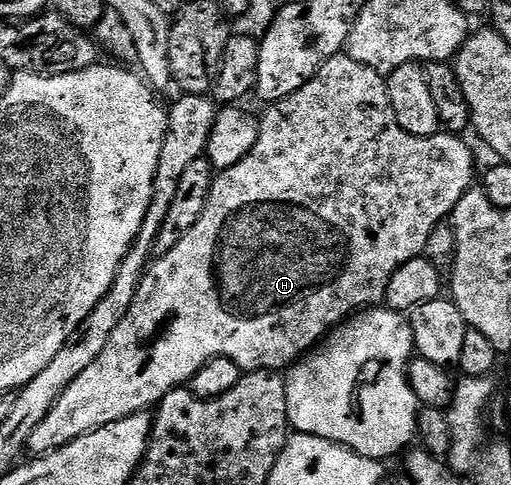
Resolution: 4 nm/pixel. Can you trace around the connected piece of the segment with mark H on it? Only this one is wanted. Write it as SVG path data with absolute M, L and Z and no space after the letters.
M342 53L331 57L323 64L315 73L315 77L311 77L302 87L295 93L291 93L285 99L281 99L278 103L266 106L264 108L265 116L260 116L259 122L259 137L255 141L255 149L251 149L251 153L247 153L247 157L243 157L243 161L239 161L239 165L231 165L231 169L220 172L213 180L213 188L205 202L203 209L203 217L199 217L199 221L195 221L195 229L191 229L183 237L183 241L179 241L179 245L175 245L175 249L171 249L171 253L154 258L149 266L145 269L145 276L141 279L139 289L135 293L135 301L131 301L131 309L127 309L127 317L123 317L123 321L119 321L119 329L115 329L115 333L111 333L111 341L107 341L107 346L103 349L103 353L99 353L99 357L95 357L95 361L91 361L91 365L87 365L87 369L83 369L83 373L79 373L79 377L75 377L75 381L71 381L71 385L67 385L67 389L63 389L63 393L59 397L59 401L55 401L55 405L51 409L51 413L47 413L47 417L43 417L43 421L39 421L39 425L35 428L35 433L31 433L27 444L27 451L30 456L40 457L49 454L50 451L58 451L63 445L67 445L72 439L78 439L81 435L91 433L95 429L103 429L103 425L111 425L115 421L123 421L123 417L131 417L140 411L149 411L154 405L160 403L163 396L169 391L173 391L176 387L184 387L188 384L191 377L195 377L195 373L207 365L209 359L219 357L227 357L231 361L235 361L235 365L241 367L242 372L250 371L281 371L288 369L298 362L306 353L314 350L330 334L331 329L338 325L344 324L354 313L360 312L362 309L372 309L378 305L384 304L385 294L387 293L387 285L391 281L391 277L403 265L407 265L407 261L412 259L422 258L425 254L425 246L427 245L427 237L431 237L431 229L435 229L435 225L446 222L452 216L455 205L459 205L459 201L469 192L470 187L474 186L473 179L473 151L464 142L464 138L450 135L448 133L438 133L436 135L428 135L427 137L415 137L411 133L407 133L407 129L403 129L397 123L395 117L395 109L391 109L391 97L389 96L389 84L386 76L381 75L375 69L371 69L367 65L359 65L359 61L355 61L347 53Z

